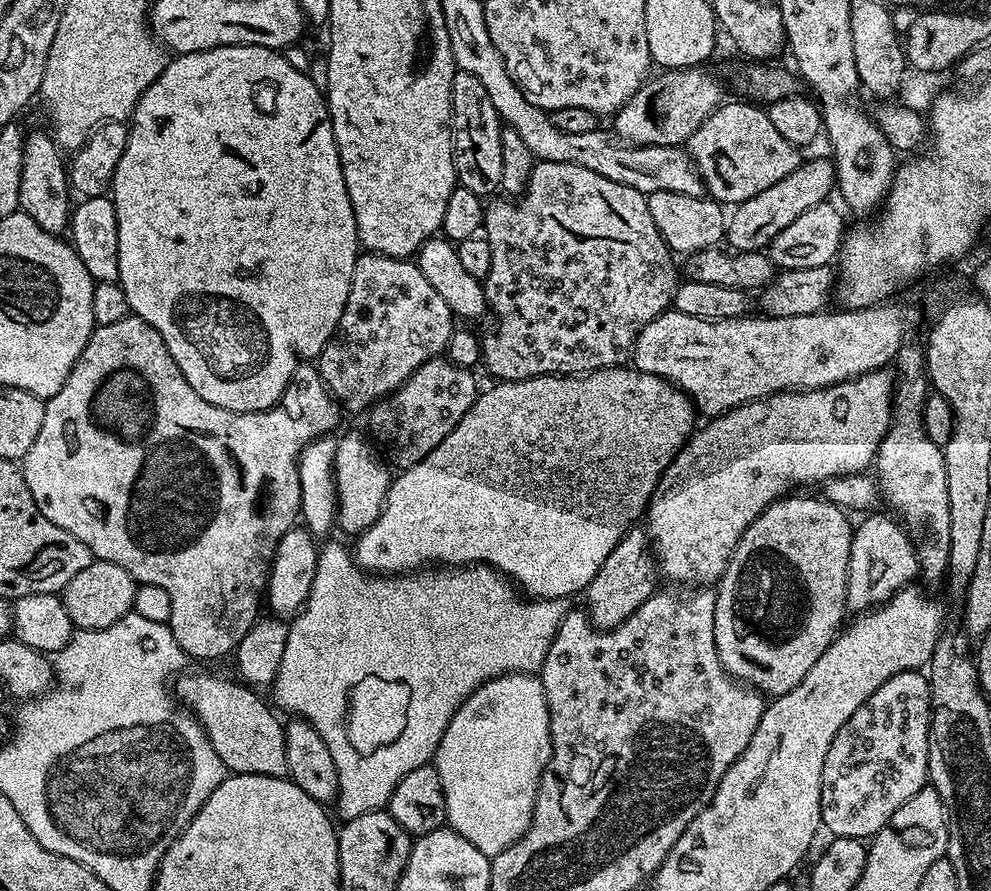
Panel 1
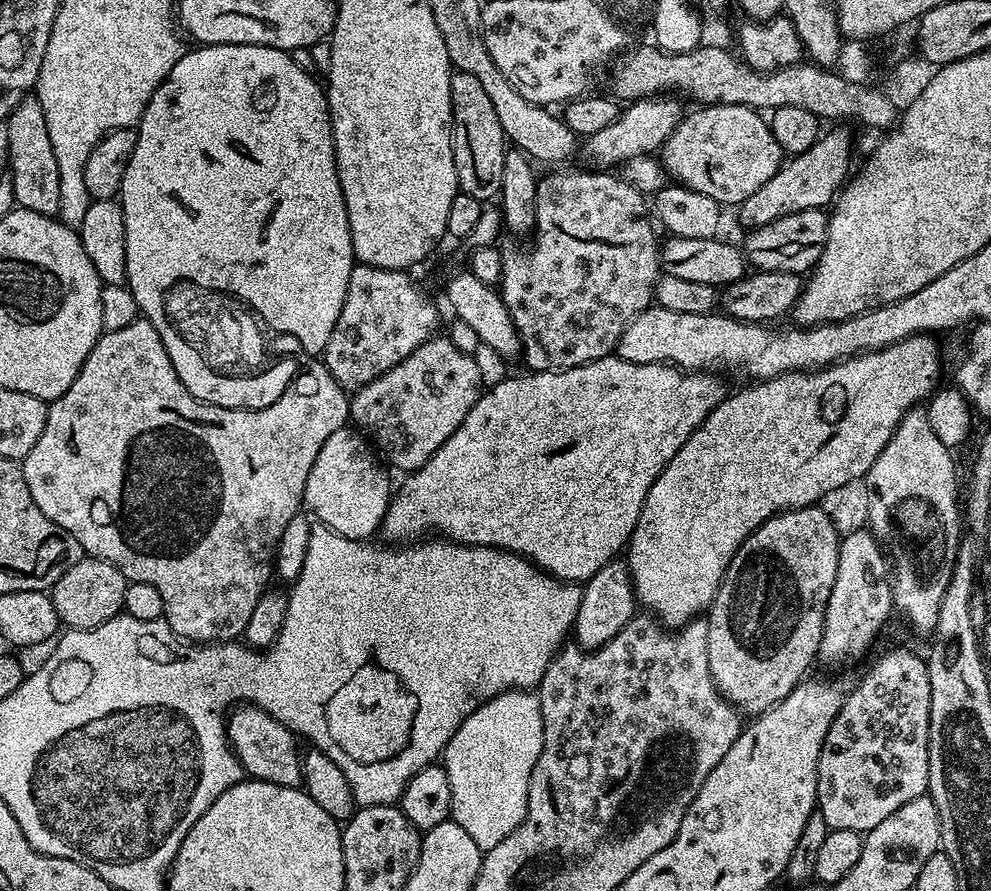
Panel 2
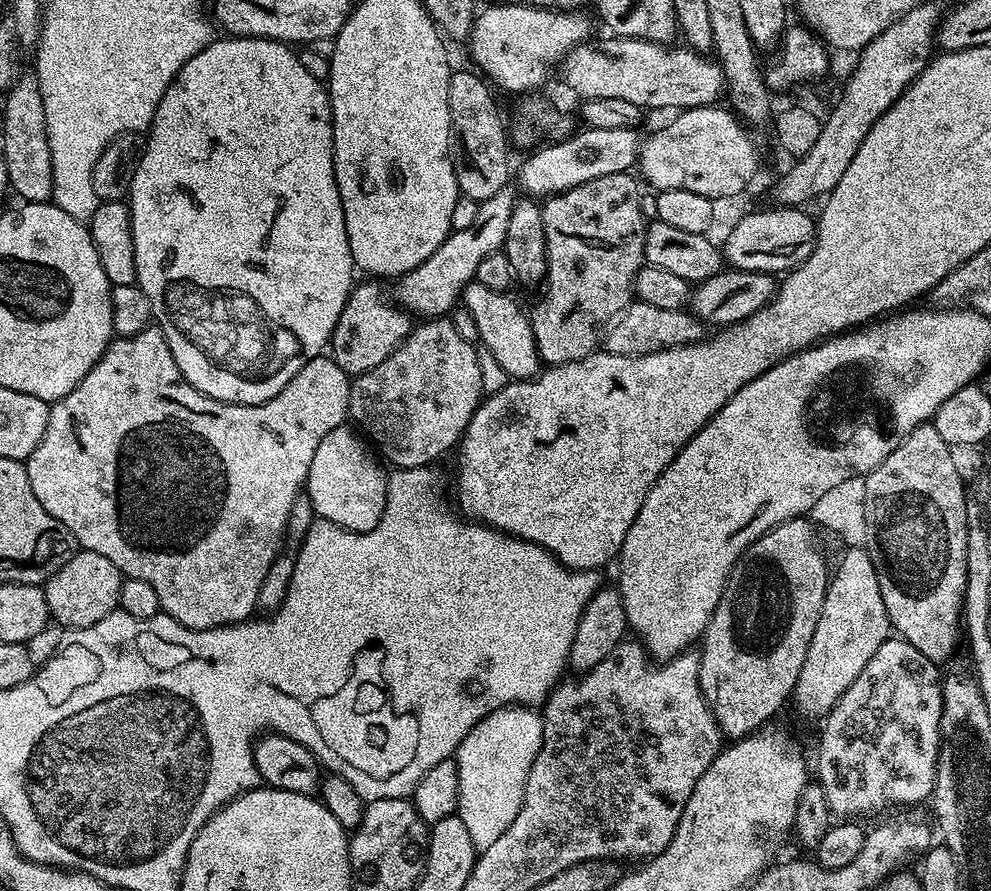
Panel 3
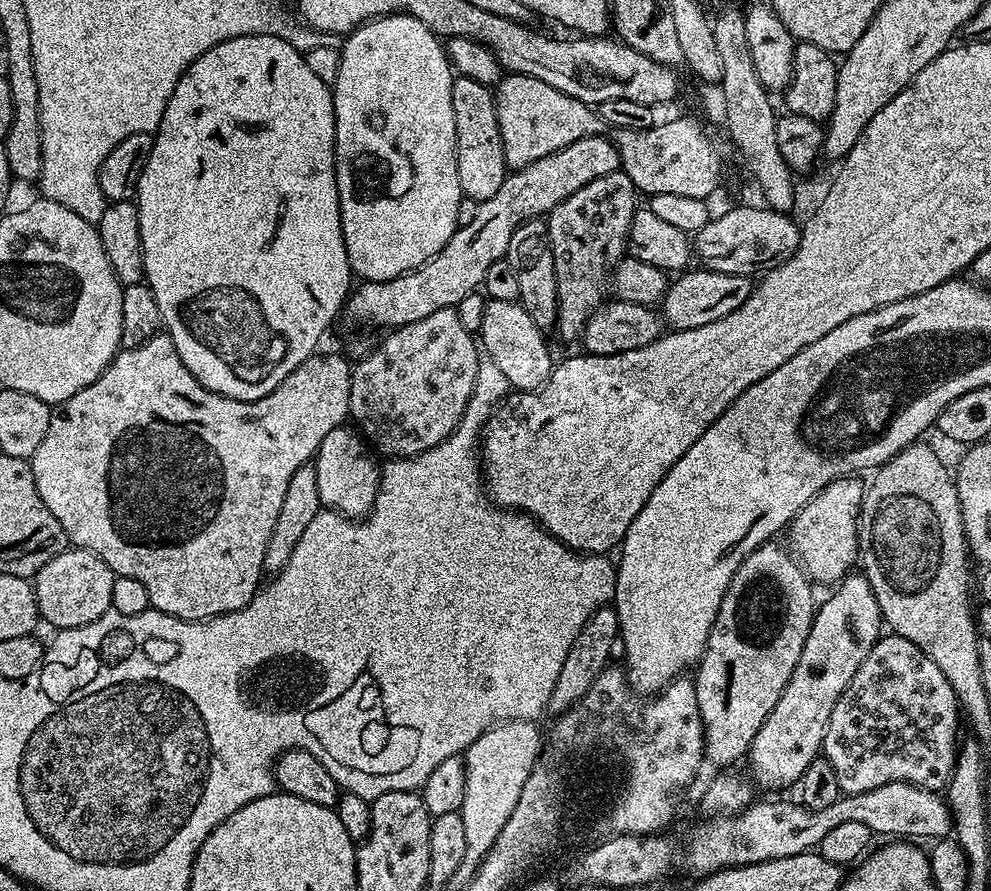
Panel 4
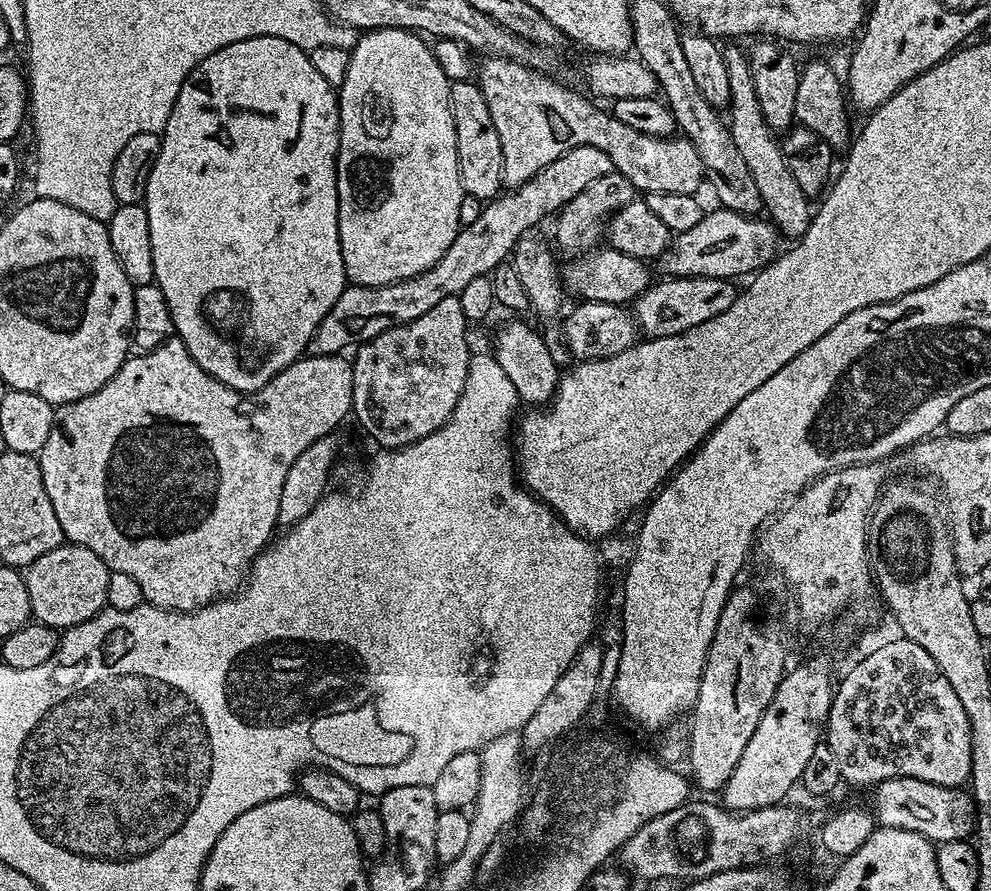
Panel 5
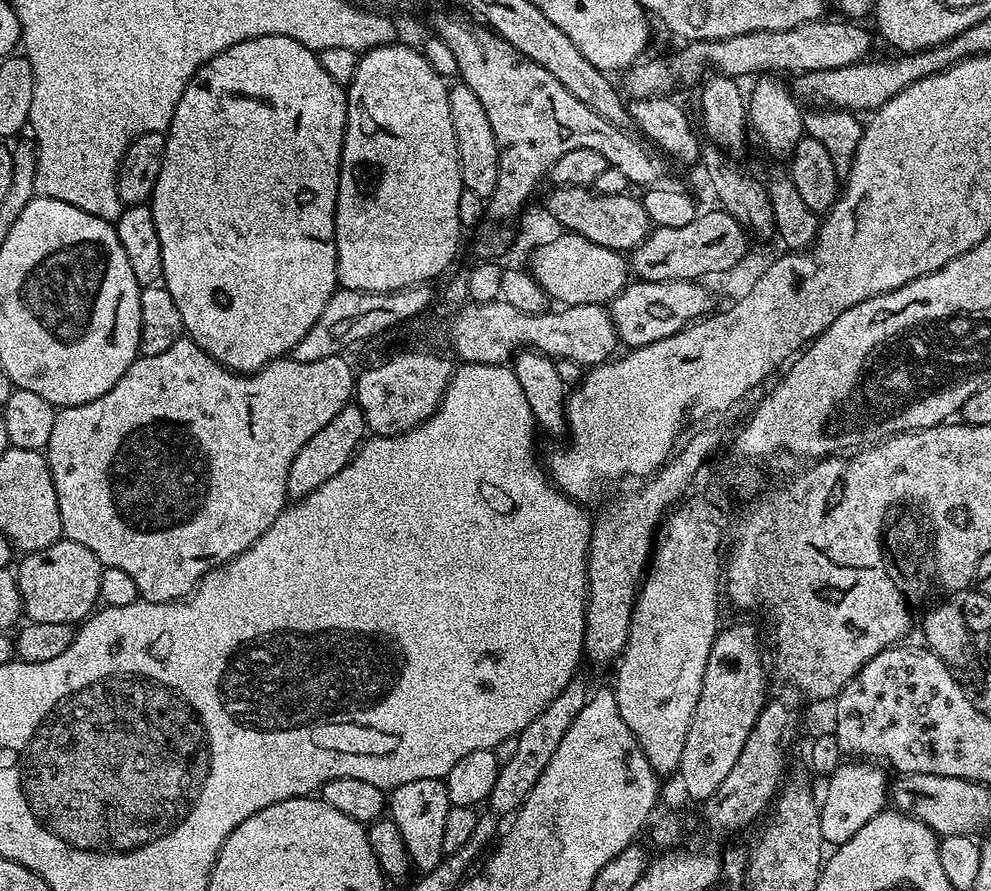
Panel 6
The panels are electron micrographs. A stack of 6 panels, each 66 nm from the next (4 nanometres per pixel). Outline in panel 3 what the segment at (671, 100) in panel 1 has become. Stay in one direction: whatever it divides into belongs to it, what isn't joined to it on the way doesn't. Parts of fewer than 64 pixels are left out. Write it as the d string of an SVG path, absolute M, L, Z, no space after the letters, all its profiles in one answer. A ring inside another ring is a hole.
M581 127L581 132L573 131L567 138L545 143L545 148L537 147L520 164L520 184L532 198L547 198L558 192L565 192L574 186L582 186L594 178L606 178L606 174L632 172L637 167L642 143L636 128L614 130L594 130Z

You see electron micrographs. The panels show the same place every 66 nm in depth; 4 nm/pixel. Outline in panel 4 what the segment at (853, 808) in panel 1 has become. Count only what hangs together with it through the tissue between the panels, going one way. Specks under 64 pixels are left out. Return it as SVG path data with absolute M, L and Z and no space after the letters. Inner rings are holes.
M895 634L881 635L866 654L858 674L846 686L842 698L830 714L824 735L822 754L838 774L841 793L849 796L874 790L888 782L917 784L919 788L947 789L952 767L956 765L958 739L956 731L962 728L962 713L956 695L942 670L914 642Z

